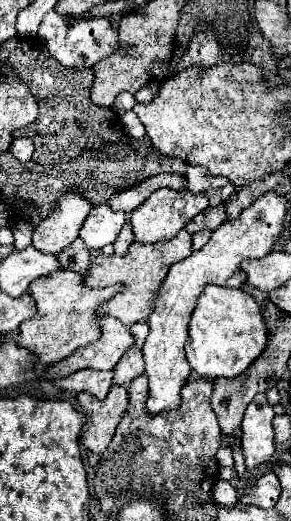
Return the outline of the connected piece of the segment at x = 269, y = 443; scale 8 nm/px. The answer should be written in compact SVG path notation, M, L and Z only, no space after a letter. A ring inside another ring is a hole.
M257 394L243 416L241 428L243 428L243 438L241 438L241 450L245 456L245 466L247 470L255 470L259 464L267 462L273 452L275 452L275 442L273 442L273 420L275 412L273 406L267 402L265 394Z

